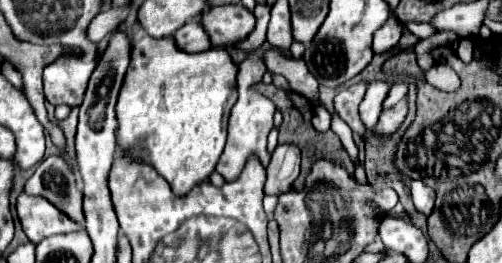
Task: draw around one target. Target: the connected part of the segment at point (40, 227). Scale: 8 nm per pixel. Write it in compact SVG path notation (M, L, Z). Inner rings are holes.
M20 194L16 210L18 210L18 218L22 222L26 236L34 244L38 244L40 240L44 240L48 236L68 234L78 228L78 224L74 220L70 220L68 216L58 212L58 208L54 208L54 204L50 204L48 200L42 200L38 196Z

